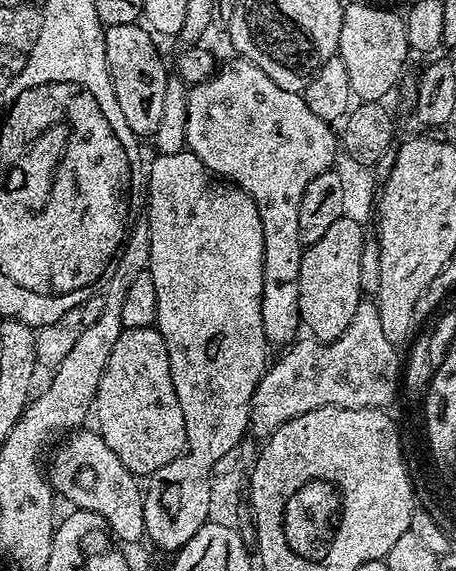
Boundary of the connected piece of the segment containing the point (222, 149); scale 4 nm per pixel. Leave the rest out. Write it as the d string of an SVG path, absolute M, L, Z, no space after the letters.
M233 58L225 69L200 84L189 88L187 102L187 130L185 142L188 151L204 162L215 176L242 188L255 202L259 218L263 222L263 246L265 247L265 278L263 280L263 330L270 345L285 346L298 335L301 311L299 310L299 266L303 245L299 238L299 202L303 202L303 190L307 182L319 174L330 171L339 155L339 140L331 129L330 121L315 118L307 106L304 95L283 90L263 70L244 58Z

